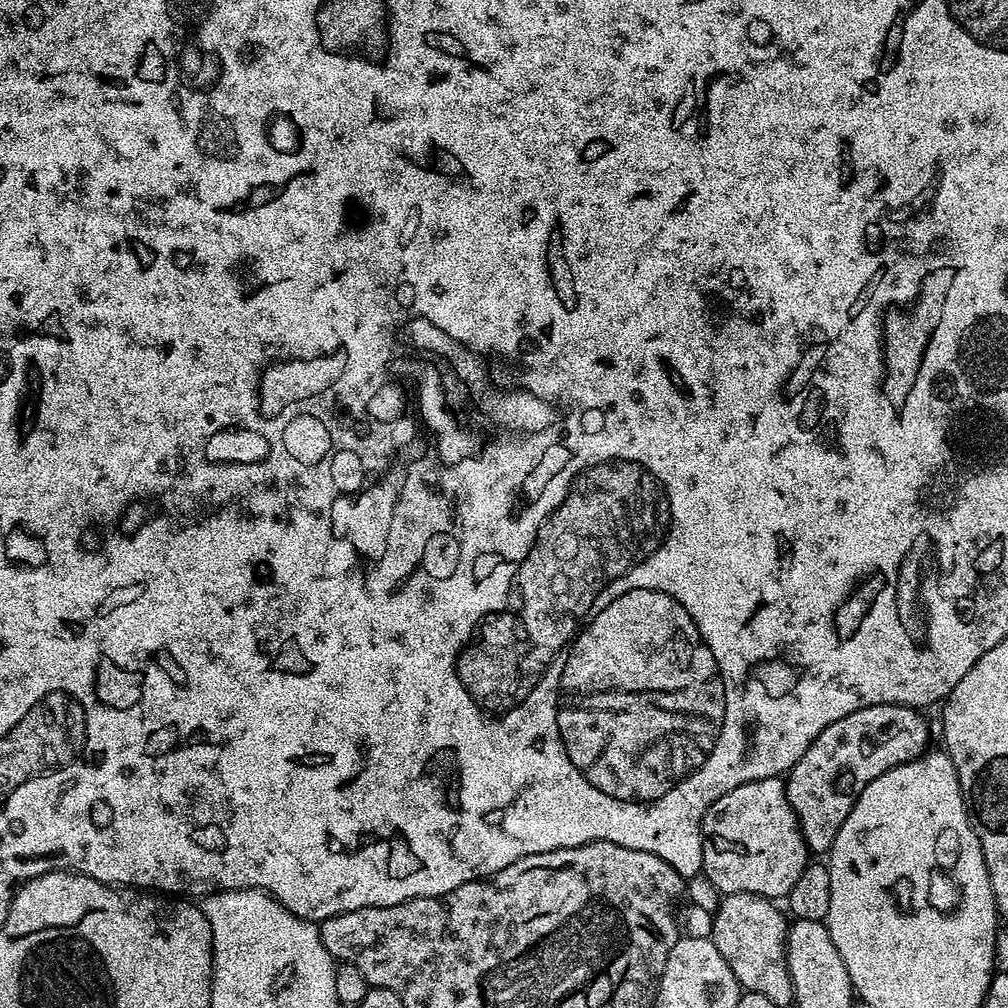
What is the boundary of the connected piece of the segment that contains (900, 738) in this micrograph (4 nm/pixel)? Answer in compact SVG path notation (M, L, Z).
M879 704L826 726L818 738L786 773L788 801L800 823L809 853L826 854L850 814L852 801L878 774L924 755L928 744L928 720L923 711L901 704Z

